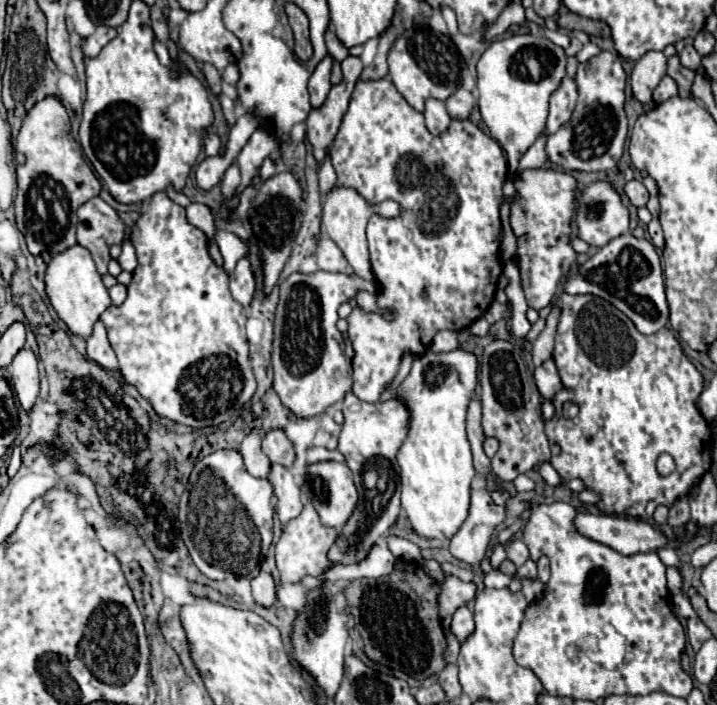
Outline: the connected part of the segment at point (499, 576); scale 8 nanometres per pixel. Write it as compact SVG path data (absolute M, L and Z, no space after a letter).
M493 571L485 575L483 583L486 588L504 588L507 587L507 576L499 571Z

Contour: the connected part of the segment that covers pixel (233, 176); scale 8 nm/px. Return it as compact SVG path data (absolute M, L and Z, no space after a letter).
M233 161L231 167L225 171L223 181L221 181L221 191L225 197L231 197L239 185L239 165Z

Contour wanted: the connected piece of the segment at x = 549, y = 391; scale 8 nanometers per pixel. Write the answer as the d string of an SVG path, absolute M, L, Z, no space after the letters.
M545 361L541 367L535 369L535 383L543 399L551 399L563 385L553 361Z

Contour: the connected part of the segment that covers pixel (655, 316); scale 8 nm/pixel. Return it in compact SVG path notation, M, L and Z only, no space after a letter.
M631 233L615 237L607 245L599 247L597 253L565 281L563 291L569 295L595 295L609 301L625 313L643 335L657 333L669 319L661 259L649 239L637 239Z

